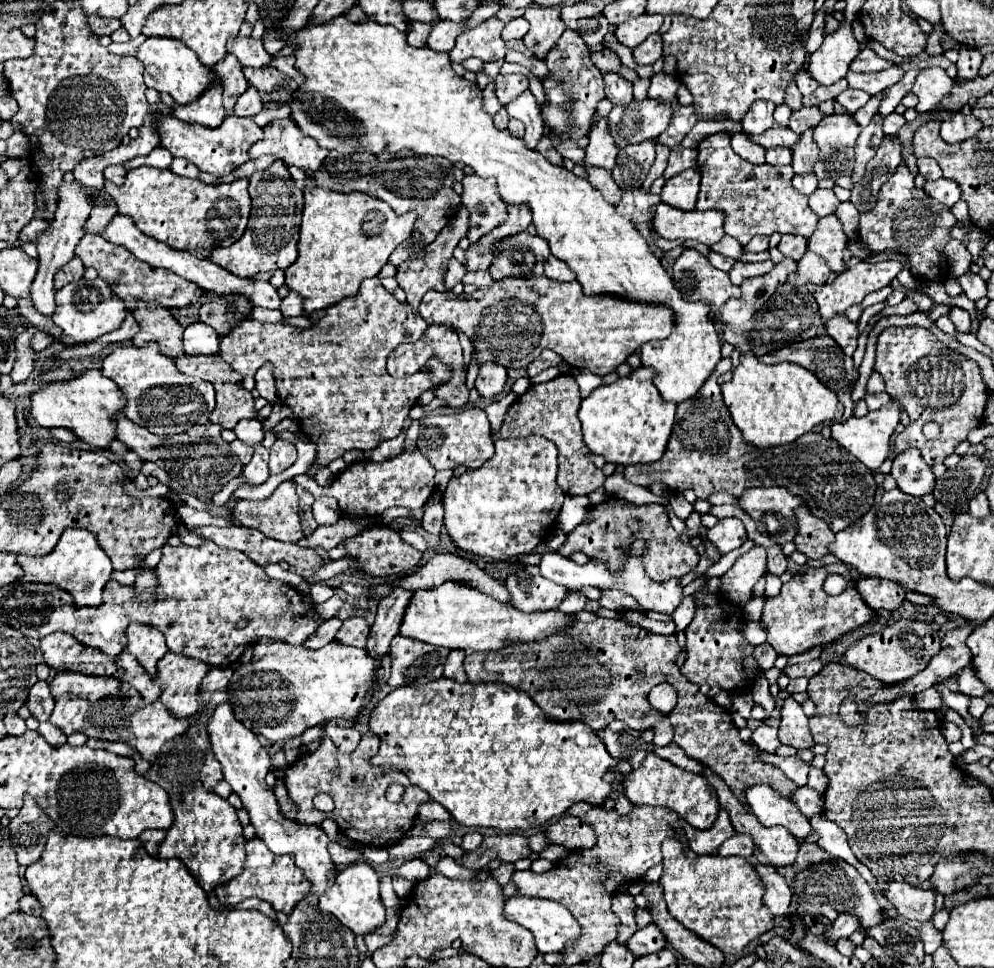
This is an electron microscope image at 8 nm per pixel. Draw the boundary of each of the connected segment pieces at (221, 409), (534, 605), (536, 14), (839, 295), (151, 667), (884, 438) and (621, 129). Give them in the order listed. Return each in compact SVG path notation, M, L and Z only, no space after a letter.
M192 355L192 357L174 357L172 359L176 363L176 367L180 371L184 371L186 375L194 375L194 377L202 377L206 381L210 381L216 389L216 409L210 415L210 421L224 427L224 429L234 429L236 423L240 419L256 419L256 409L254 409L254 397L242 389L242 375L232 371L232 367L228 363L222 361L220 355Z
M516 565L504 585L512 595L512 605L522 613L556 609L566 595L564 587L540 575L538 565Z
M532 5L526 9L524 19L530 23L530 31L524 35L522 41L538 59L544 59L566 29L560 19L560 7L544 9Z
M860 261L856 267L852 269L846 269L842 275L838 275L832 283L826 283L826 285L816 285L812 287L812 295L820 307L820 315L822 315L822 321L828 321L832 319L834 315L840 315L844 313L848 307L852 305L858 305L868 293L874 293L874 291L880 291L882 287L890 285L892 279L904 269L904 263L900 261L882 261L882 263L866 263L866 261Z
M132 623L126 629L126 637L128 637L128 645L124 647L124 651L134 655L138 663L154 677L156 663L168 653L164 635L154 627Z
M888 403L878 411L870 411L864 417L850 417L844 423L834 423L832 425L832 439L838 441L846 451L850 451L856 459L860 459L870 471L876 471L884 459L888 457L888 449L890 449L890 437L896 429L896 425L900 423L900 407L898 403Z
M644 99L628 105L616 105L608 115L610 133L618 149L630 143L656 141L658 135L668 127L672 105L668 101Z

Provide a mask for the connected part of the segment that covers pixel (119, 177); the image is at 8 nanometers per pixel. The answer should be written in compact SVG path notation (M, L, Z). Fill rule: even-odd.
M110 165L110 167L104 169L104 179L108 179L114 185L122 185L126 173L128 173L126 167L122 167L122 165Z

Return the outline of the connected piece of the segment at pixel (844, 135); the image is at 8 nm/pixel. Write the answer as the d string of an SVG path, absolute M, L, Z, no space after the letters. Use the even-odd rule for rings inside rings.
M832 113L814 129L814 141L820 147L820 161L814 165L818 179L838 179L852 175L854 143L860 135L860 125L848 113ZM836 153L836 161L826 161Z

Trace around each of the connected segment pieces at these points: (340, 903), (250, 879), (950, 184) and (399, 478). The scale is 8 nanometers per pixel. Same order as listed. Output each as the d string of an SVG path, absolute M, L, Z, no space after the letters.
M352 863L340 871L336 877L336 883L320 897L318 907L322 911L332 913L344 927L348 927L354 935L368 935L386 921L386 909L380 899L380 889L378 889L380 877L376 875L374 867L368 863Z
M256 837L246 843L246 861L244 861L242 873L234 877L232 881L220 885L216 889L216 897L222 907L234 907L248 897L258 897L258 899L268 901L276 911L290 913L298 905L298 901L306 895L308 889L310 889L310 883L304 879L304 873L294 865L294 857L274 855L264 845L264 841Z
M940 177L936 181L926 181L924 191L932 199L936 199L936 201L948 205L948 207L952 207L960 199L960 187L956 185L956 181L950 181L950 179L944 179L944 177Z
M416 449L412 453L402 451L394 459L374 463L374 461L360 461L348 465L342 473L338 473L330 487L318 487L316 481L307 475L298 475L293 481L310 489L314 497L330 495L338 501L340 509L348 517L366 517L376 519L390 507L406 507L410 511L422 509L428 497L434 493L434 473L436 469L430 465L430 461Z

